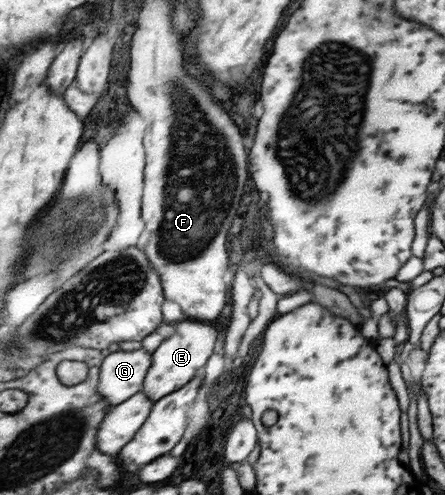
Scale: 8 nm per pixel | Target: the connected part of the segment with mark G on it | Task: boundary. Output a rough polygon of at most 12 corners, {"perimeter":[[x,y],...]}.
{"perimeter":[[143,347],[104,359],[98,392],[108,406],[144,390],[154,354]]}

